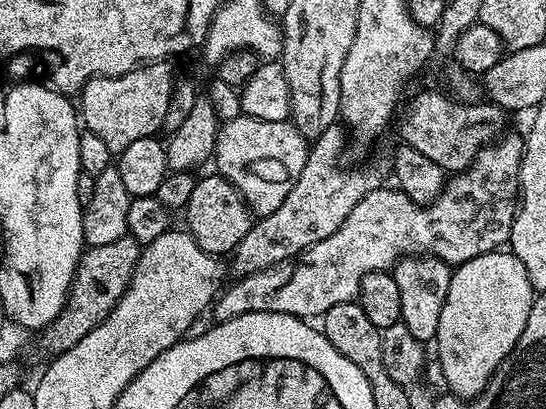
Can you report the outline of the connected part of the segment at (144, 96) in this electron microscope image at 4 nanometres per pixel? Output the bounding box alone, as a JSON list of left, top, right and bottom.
[79,63,175,154]

